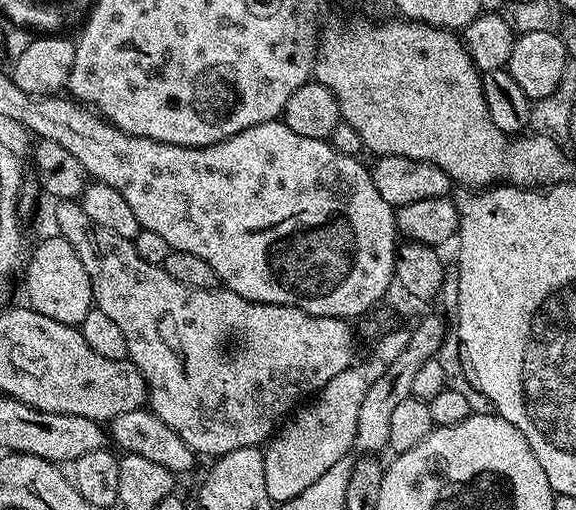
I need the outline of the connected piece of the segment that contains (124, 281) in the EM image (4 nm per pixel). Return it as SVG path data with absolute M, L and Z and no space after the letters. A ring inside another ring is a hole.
M61 200L54 206L57 207L53 210L53 218L57 221L58 228L61 229L58 230L60 237L65 238L67 244L71 244L71 248L75 248L75 252L79 252L79 260L83 260L83 268L87 268L87 276L93 285L93 300L96 309L107 312L107 316L111 316L111 320L115 320L116 326L122 330L124 338L127 339L128 359L139 368L139 372L145 381L148 409L152 410L155 416L159 416L159 420L163 420L163 424L167 424L167 428L177 432L193 450L194 455L213 454L212 456L220 456L227 452L235 452L235 448L260 447L278 429L279 423L294 407L304 403L310 396L317 394L329 380L338 376L339 372L343 372L344 369L354 365L353 330L349 327L352 325L346 319L320 318L314 314L303 312L294 306L276 306L266 302L252 302L224 288L196 290L187 284L179 284L179 280L167 276L164 266L147 264L147 260L139 260L139 252L135 252L130 239L115 236L115 232L107 232L107 228L99 228L99 224L95 224L95 220L91 220L91 216L87 216L87 212L83 212L80 201Z

